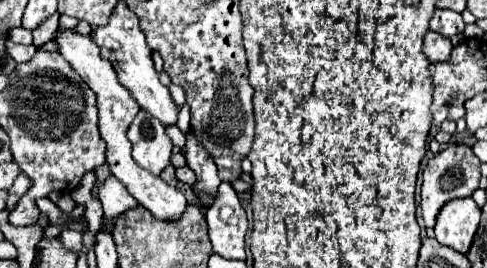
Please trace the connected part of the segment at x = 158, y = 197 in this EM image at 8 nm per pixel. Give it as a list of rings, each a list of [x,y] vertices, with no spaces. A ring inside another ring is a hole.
[[[58,30],[52,40],[56,42],[58,52],[70,62],[70,66],[80,74],[80,78],[96,92],[98,116],[100,116],[98,124],[100,124],[100,134],[106,140],[106,162],[110,164],[112,174],[126,186],[126,190],[138,200],[140,206],[144,206],[146,210],[152,212],[152,216],[156,216],[156,220],[178,222],[188,208],[186,196],[178,188],[164,184],[160,176],[152,176],[150,172],[144,172],[144,168],[140,168],[130,156],[132,146],[128,144],[126,130],[132,124],[134,116],[140,112],[140,106],[136,104],[136,100],[132,100],[132,94],[118,82],[112,64],[102,60],[100,48],[90,36],[82,36],[76,30]]]

